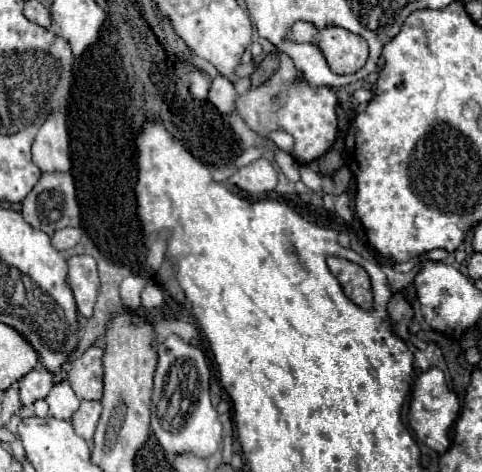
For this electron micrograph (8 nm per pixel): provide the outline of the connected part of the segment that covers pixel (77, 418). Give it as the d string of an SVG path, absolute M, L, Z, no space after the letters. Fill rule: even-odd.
M81 401L79 411L73 415L73 429L79 437L83 437L87 443L91 443L97 421L101 417L101 401Z

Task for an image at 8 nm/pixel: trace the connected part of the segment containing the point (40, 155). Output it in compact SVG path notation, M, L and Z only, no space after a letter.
M51 111L41 125L35 141L33 141L33 163L45 171L45 173L55 173L55 171L69 171L71 161L69 161L69 135L65 127L65 117L63 113Z

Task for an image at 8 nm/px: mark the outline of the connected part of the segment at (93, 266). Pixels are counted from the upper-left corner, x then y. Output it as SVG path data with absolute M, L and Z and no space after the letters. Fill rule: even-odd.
M77 255L67 261L69 275L67 281L73 289L79 315L89 319L93 315L93 307L99 293L99 277L97 277L97 263L89 255Z

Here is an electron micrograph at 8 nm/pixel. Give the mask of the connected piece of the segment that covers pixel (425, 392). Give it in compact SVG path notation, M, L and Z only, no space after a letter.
M429 369L425 371L413 387L413 397L411 397L411 409L409 409L409 425L415 431L415 435L419 437L419 441L423 441L427 447L431 447L437 453L443 453L449 449L451 439L447 437L451 425L455 423L459 415L459 399L453 391L449 391L447 383L445 383L445 375L441 369Z

